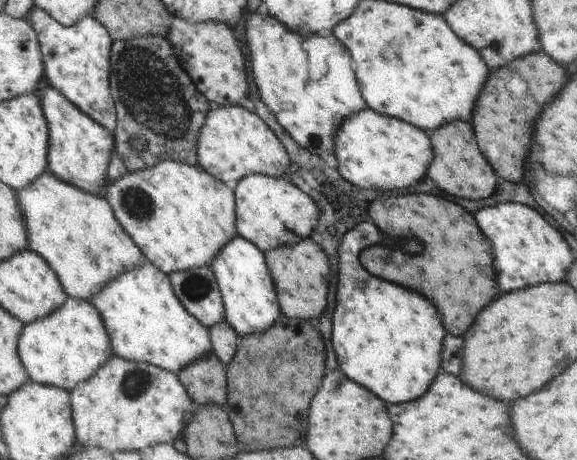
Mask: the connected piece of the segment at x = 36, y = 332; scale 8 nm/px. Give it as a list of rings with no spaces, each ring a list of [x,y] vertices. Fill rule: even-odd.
[[[71,296],[51,316],[23,325],[18,353],[32,382],[68,391],[91,379],[114,355],[102,315],[88,300]]]

